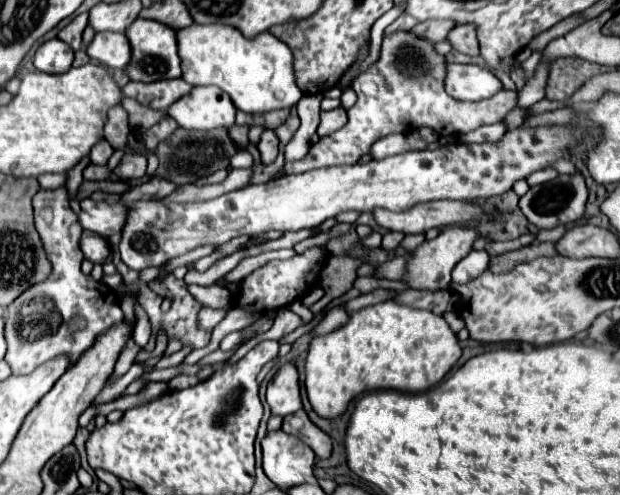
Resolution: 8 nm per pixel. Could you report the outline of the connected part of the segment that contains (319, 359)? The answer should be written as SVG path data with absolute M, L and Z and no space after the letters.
M387 300L349 312L347 324L311 340L305 358L307 398L319 416L335 418L361 392L379 388L423 392L435 386L459 356L461 346L443 316Z

